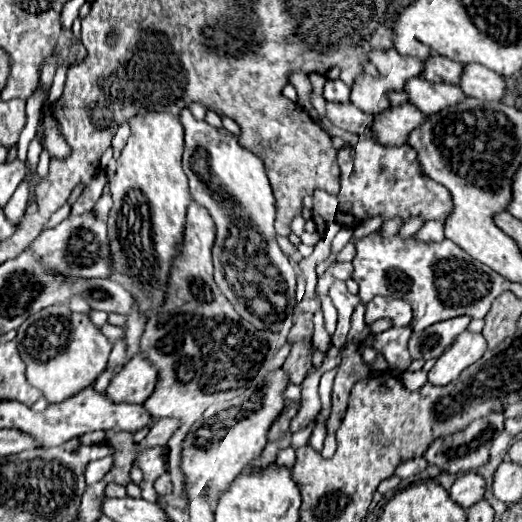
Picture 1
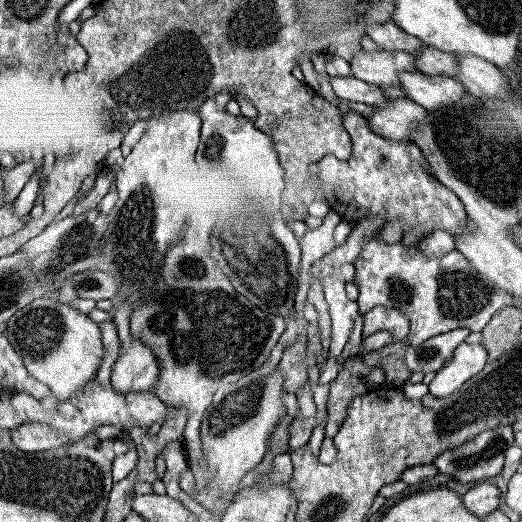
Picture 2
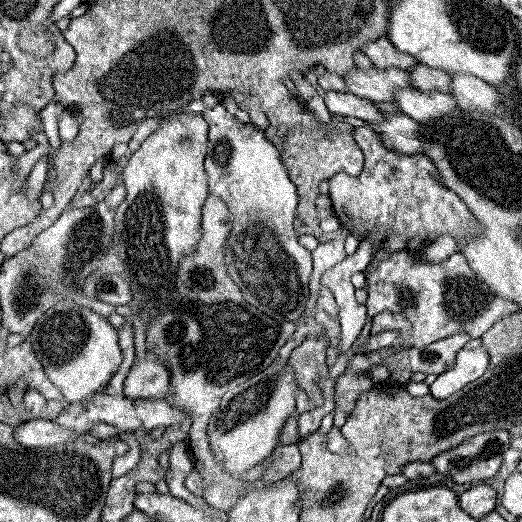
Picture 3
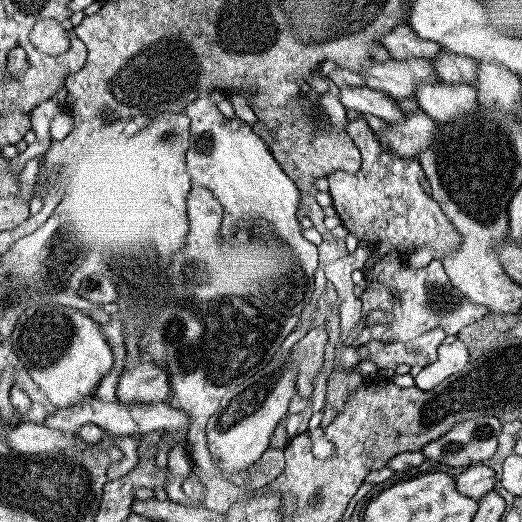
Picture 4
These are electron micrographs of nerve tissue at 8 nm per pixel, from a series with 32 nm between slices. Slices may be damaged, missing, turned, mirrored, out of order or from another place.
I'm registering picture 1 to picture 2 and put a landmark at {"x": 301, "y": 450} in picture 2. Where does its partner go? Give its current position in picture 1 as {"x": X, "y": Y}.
{"x": 304, "y": 444}

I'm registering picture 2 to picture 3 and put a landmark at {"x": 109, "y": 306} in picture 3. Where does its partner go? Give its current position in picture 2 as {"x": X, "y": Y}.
{"x": 88, "y": 302}

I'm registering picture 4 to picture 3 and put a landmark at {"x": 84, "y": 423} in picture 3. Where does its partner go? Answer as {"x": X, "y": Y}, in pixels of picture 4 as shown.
{"x": 73, "y": 426}

